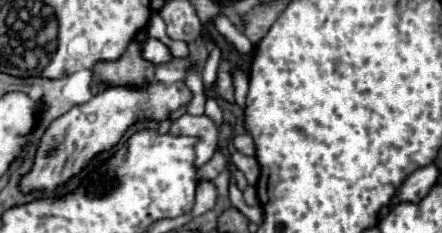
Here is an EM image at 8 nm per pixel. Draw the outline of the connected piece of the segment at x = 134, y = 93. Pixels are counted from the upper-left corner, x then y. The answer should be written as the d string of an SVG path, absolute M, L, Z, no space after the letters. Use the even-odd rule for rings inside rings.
M155 81L145 87L131 87L131 85L107 87L105 91L95 95L89 103L75 105L71 111L67 111L65 115L61 115L49 125L49 129L45 131L45 141L39 141L41 153L35 153L33 167L29 169L29 173L25 173L19 179L19 189L23 193L55 191L57 187L77 177L89 165L91 159L115 147L131 125L139 121L163 121L171 117L177 109L185 107L191 99L193 99L193 93L185 85L185 81L175 81L171 85L163 85ZM49 145L57 145L61 153L57 153L57 157L49 157L49 153L45 153Z

